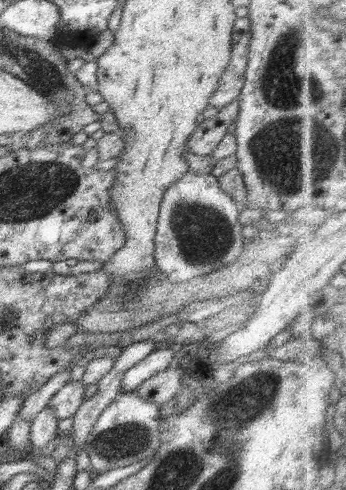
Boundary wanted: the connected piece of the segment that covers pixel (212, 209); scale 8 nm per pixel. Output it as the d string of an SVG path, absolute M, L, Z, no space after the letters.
M187 171L165 191L159 205L154 254L156 270L167 274L176 284L233 264L235 257L243 251L243 236L240 235L238 218L239 208L236 207L235 200L227 192L223 192L217 177L211 173L204 175Z

